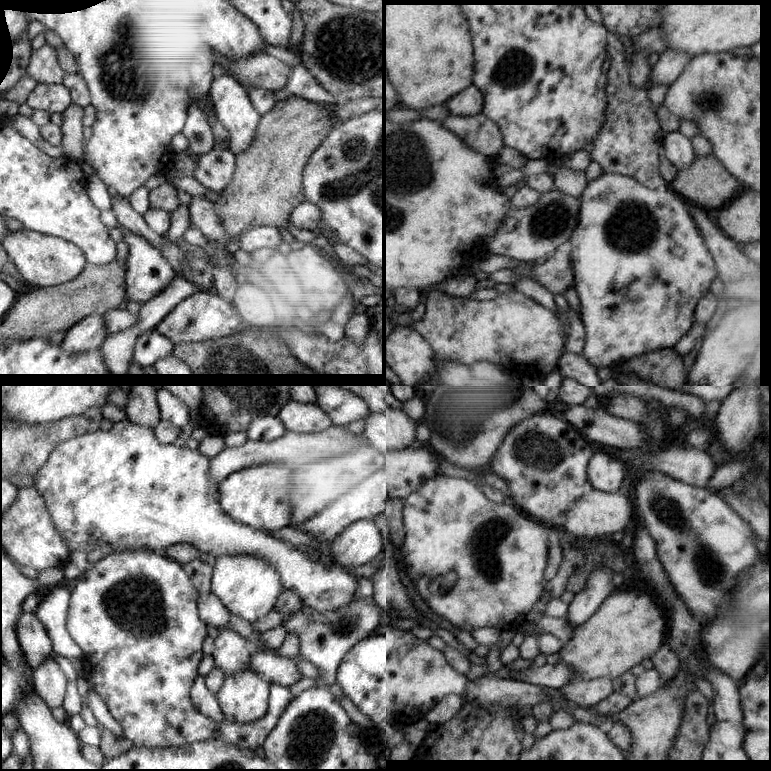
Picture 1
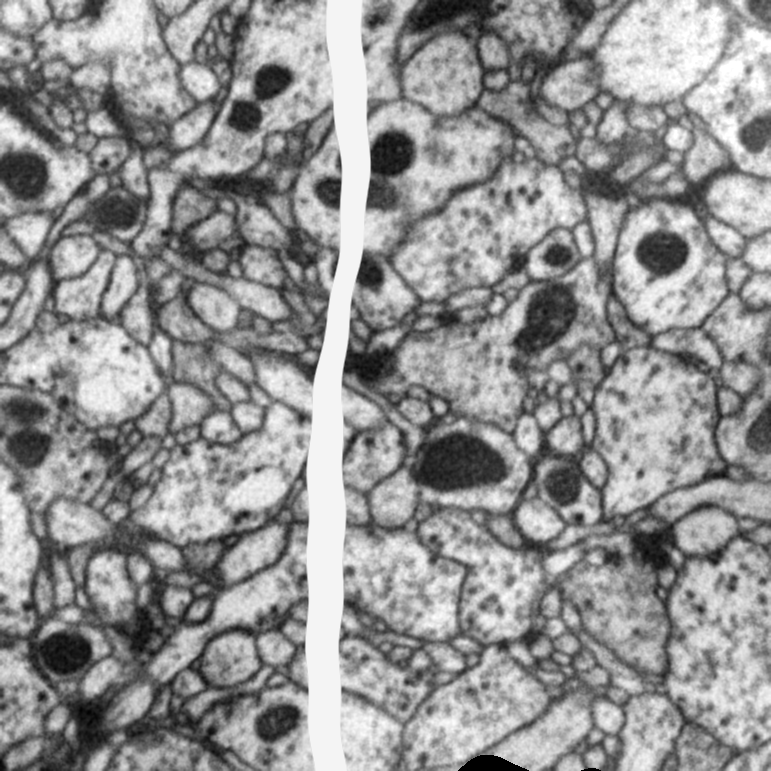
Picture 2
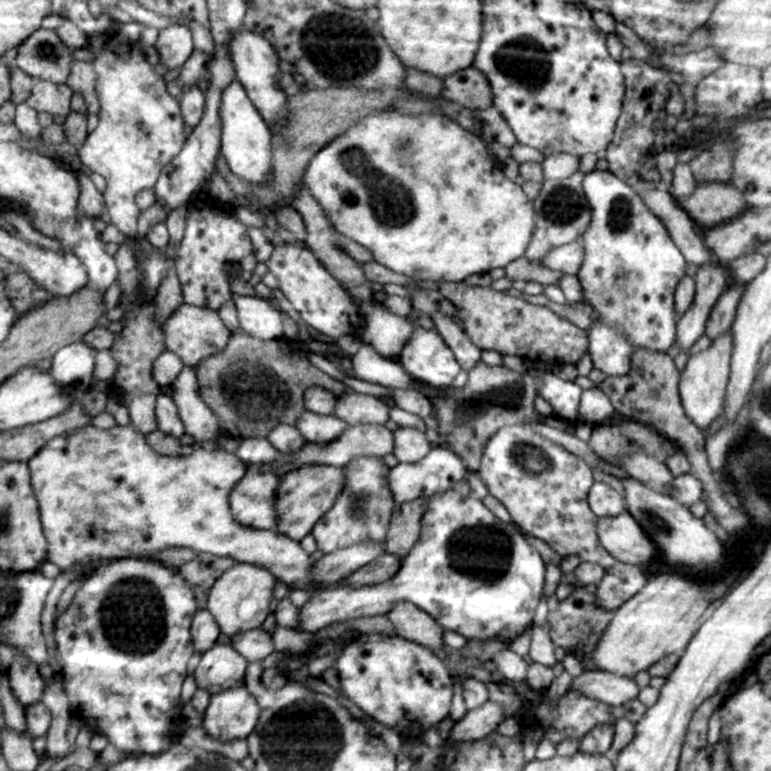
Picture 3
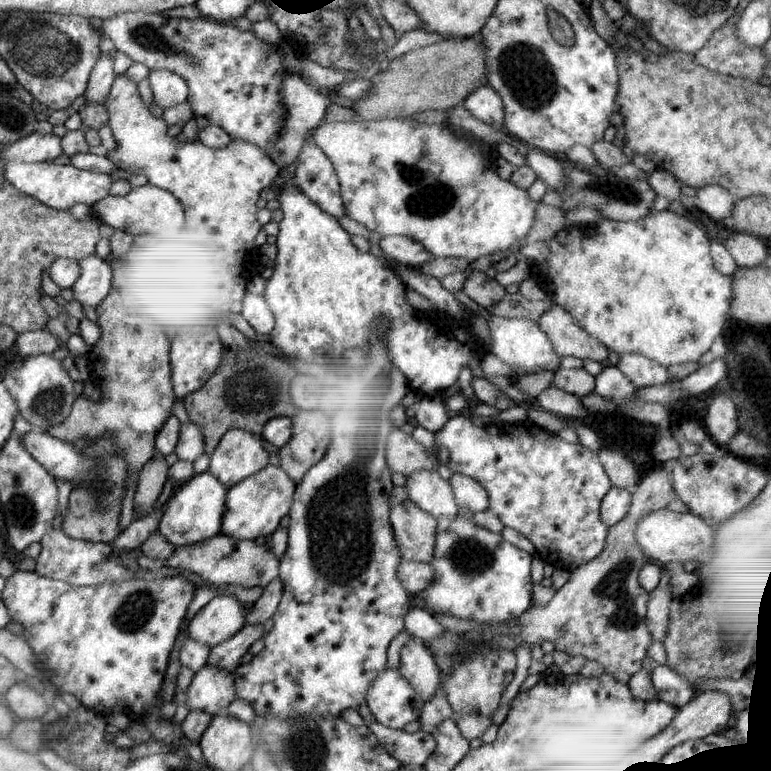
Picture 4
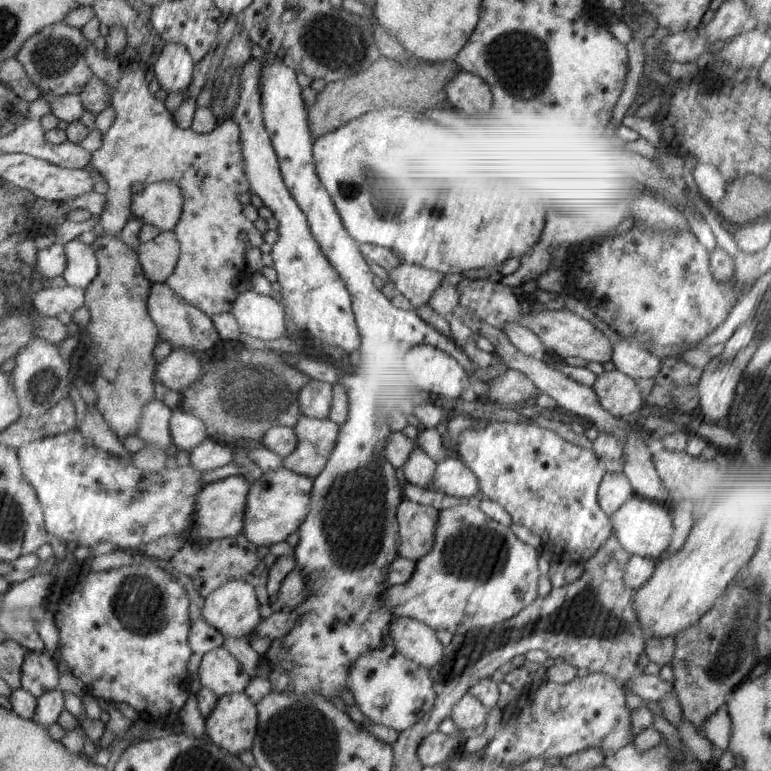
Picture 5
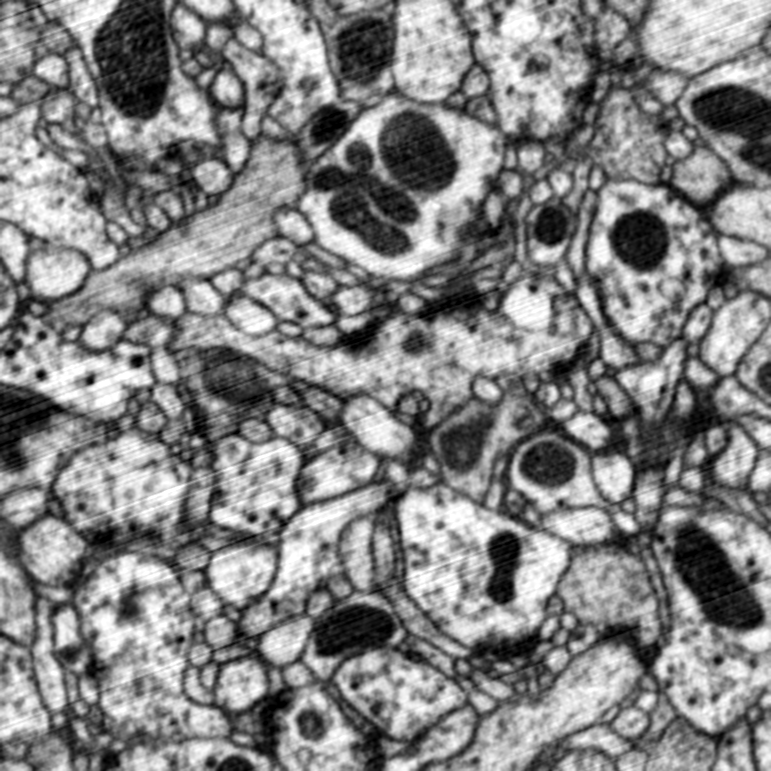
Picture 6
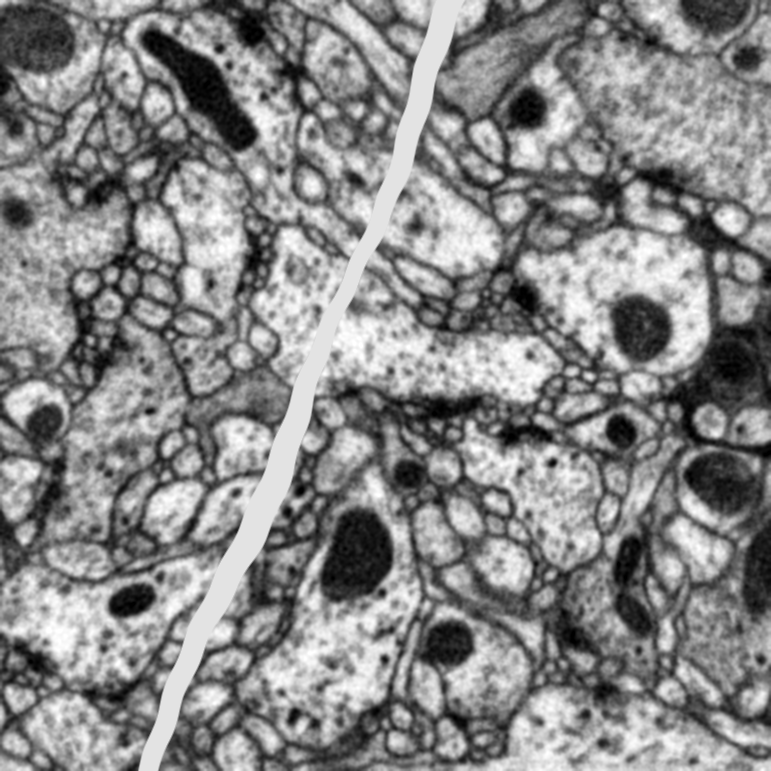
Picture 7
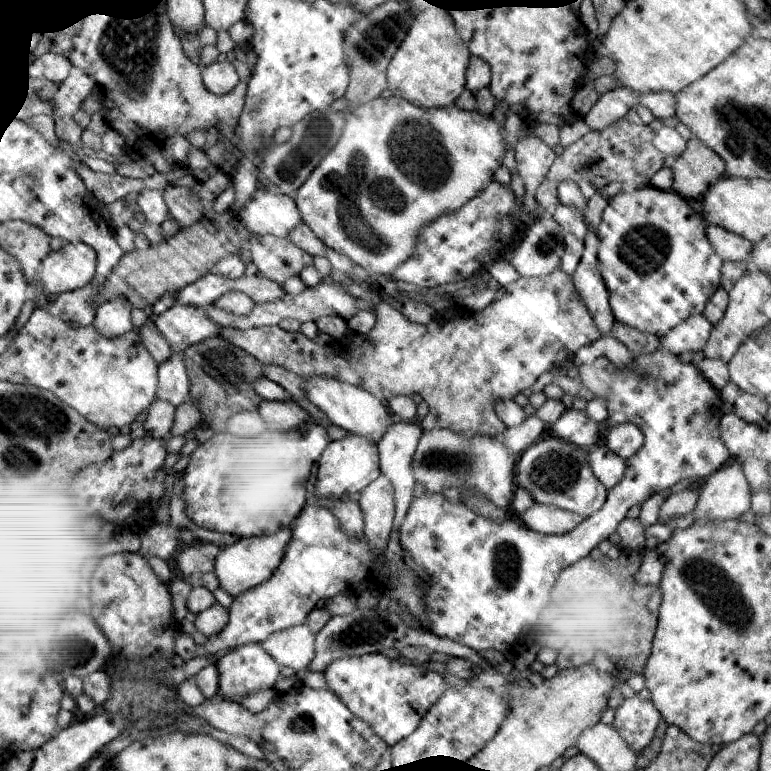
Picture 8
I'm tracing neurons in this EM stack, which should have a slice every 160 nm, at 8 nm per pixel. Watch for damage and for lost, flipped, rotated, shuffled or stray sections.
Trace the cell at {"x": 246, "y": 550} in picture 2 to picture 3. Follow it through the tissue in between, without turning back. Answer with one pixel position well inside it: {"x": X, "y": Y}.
{"x": 242, "y": 596}

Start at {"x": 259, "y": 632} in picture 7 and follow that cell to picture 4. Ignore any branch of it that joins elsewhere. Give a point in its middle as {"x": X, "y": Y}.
{"x": 266, "y": 608}

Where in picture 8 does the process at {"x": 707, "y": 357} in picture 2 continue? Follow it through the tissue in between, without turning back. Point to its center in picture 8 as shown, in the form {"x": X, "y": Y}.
{"x": 692, "y": 335}

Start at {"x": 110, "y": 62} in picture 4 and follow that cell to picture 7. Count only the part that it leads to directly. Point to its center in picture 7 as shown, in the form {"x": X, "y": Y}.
{"x": 29, "y": 241}

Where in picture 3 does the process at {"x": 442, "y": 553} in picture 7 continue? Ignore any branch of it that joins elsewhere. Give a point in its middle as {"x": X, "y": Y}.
{"x": 406, "y": 521}

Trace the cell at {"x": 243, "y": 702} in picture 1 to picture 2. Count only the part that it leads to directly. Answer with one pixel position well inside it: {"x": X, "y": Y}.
{"x": 233, "y": 659}

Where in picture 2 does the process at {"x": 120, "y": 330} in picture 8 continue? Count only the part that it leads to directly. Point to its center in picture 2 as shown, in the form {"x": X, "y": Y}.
{"x": 125, "y": 281}

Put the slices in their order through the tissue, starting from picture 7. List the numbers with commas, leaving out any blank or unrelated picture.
7, 4, 5, 3, 1, 6, 8, 2

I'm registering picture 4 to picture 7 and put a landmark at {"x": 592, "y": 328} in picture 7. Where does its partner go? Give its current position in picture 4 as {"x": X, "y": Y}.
{"x": 594, "y": 312}

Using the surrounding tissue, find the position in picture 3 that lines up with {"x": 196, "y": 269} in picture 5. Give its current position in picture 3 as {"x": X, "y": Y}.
{"x": 202, "y": 275}

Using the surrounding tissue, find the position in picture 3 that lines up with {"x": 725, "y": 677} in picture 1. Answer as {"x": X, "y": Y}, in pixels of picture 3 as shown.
{"x": 721, "y": 697}

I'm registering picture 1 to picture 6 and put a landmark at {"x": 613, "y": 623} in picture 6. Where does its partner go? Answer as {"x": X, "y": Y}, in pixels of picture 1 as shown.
{"x": 606, "y": 607}

